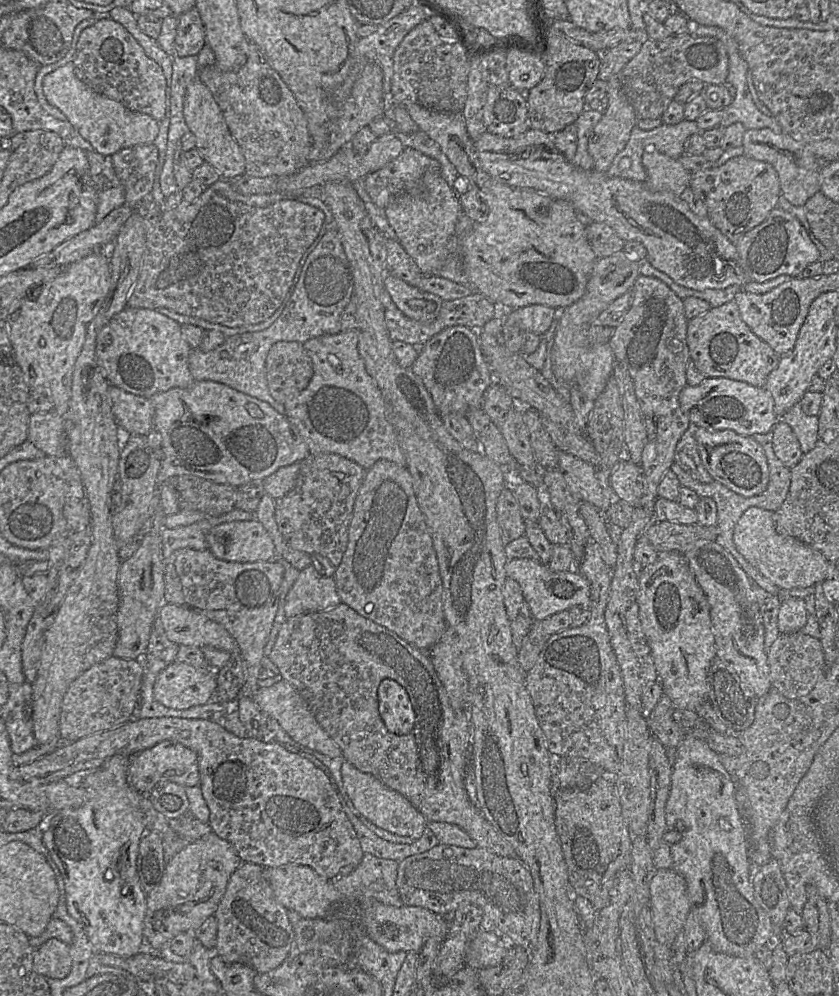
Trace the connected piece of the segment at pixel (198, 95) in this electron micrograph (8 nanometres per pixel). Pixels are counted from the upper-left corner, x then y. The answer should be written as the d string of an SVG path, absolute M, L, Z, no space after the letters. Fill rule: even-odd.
M199 79L192 81L184 99L183 115L189 131L195 136L195 148L204 162L213 166L220 174L220 179L231 180L245 173L245 157L240 146L233 138L223 113L211 91Z

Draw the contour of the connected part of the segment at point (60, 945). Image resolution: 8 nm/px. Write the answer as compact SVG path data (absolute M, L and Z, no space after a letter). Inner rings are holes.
M51 938L33 952L33 968L38 974L46 978L63 979L70 973L70 945Z

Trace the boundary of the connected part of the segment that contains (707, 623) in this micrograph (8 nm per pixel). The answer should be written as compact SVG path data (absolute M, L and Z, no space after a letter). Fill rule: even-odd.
M680 552L659 553L655 562L639 569L638 584L637 604L639 607L639 619L651 649L663 694L671 700L676 710L691 711L700 716L700 709L707 700L707 673L716 656L710 606L707 598L697 584L687 559Z

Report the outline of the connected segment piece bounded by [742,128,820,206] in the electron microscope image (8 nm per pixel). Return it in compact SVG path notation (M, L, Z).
M752 129L744 134L743 155L771 164L778 173L781 196L794 206L804 206L820 191L820 170L816 164L816 155L803 142L799 142L782 132L774 133L771 129Z

